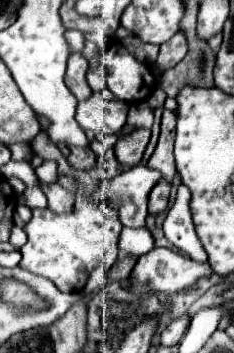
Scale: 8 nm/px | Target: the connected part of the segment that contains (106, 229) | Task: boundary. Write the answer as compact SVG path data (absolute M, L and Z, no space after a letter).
M59 177L59 183L75 193L75 211L57 215L49 209L33 209L33 217L25 225L27 243L21 247L23 257L19 267L53 281L53 285L65 293L81 293L90 273L106 276L108 269L115 264L119 255L117 239L123 225L115 209L109 209L107 205L93 205L91 197L81 197L77 191L79 183L71 177Z

